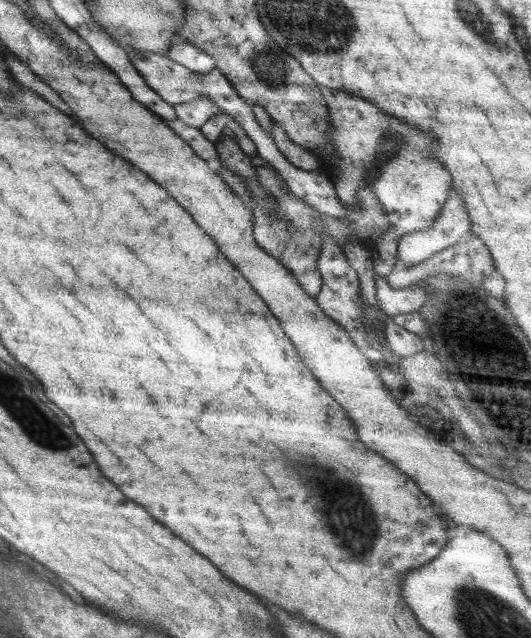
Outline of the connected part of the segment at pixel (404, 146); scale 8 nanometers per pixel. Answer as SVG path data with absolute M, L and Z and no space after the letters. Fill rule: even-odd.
M326 91L333 96L333 102L327 103L331 112L331 132L325 135L325 142L335 148L336 196L341 204L355 205L357 189L367 185L381 201L389 226L383 234L373 234L375 250L372 253L373 272L389 279L391 269L398 266L397 250L401 237L411 232L429 230L439 216L445 202L451 199L451 174L443 167L441 161L433 157L433 146L437 144L437 136L433 132L423 132L411 124L401 122L369 100L363 100L347 91ZM393 135L399 143L395 154L391 154L385 162L381 155L381 141Z

